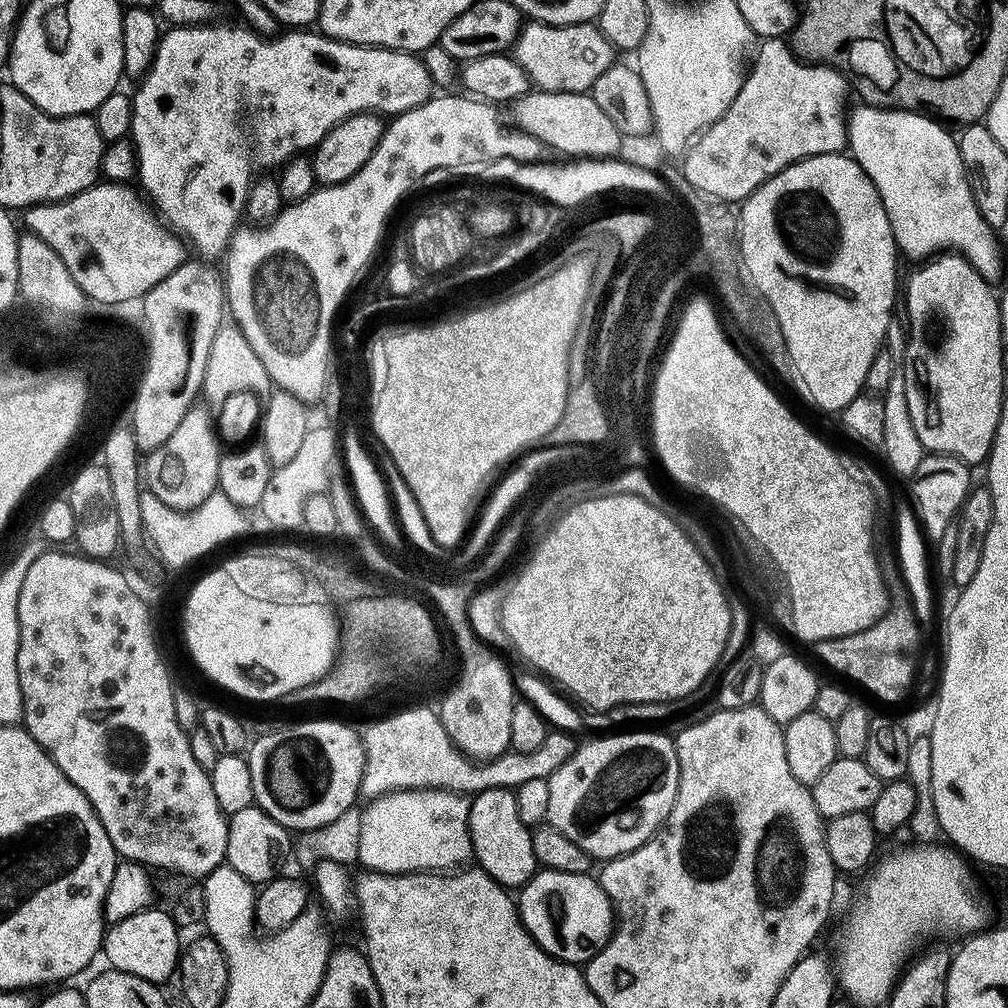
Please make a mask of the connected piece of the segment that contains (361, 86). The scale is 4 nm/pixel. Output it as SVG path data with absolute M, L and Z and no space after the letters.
M209 22L192 27L169 27L160 37L160 45L152 60L152 65L148 67L148 71L137 83L141 84L137 86L136 93L132 92L130 96L132 99L130 139L132 145L136 147L136 176L141 184L139 187L142 189L143 195L150 201L151 207L158 213L159 219L189 245L192 243L201 252L199 255L204 258L225 255L228 241L231 240L233 232L241 223L240 215L244 212L244 203L249 203L248 191L252 189L252 182L261 174L279 169L287 164L299 153L296 152L299 148L315 149L317 144L324 141L326 134L333 126L340 124L343 120L349 120L351 116L357 116L359 112L397 116L424 104L434 92L431 75L423 59L420 59L415 53L331 40L316 30L284 30L275 38L269 38L252 31L248 26L239 28L236 24L218 23Z

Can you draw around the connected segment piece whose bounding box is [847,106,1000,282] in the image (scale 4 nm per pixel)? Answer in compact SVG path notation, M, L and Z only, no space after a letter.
M860 106L860 109L856 113L853 111L848 118L847 147L850 149L852 159L859 162L864 173L870 178L870 182L874 182L874 186L882 198L886 218L890 218L890 230L896 239L896 247L903 255L905 252L910 259L916 260L912 262L924 262L937 254L959 254L970 261L974 270L978 270L978 274L982 274L989 282L996 282L996 279L1000 276L1000 244L996 241L997 233L982 218L978 206L974 202L972 184L968 181L968 173L964 170L957 137L951 136L943 127L947 128L939 119L923 112L906 112L898 108L882 108L879 106Z

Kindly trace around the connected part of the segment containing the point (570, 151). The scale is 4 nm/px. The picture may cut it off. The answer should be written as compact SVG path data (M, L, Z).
M529 90L515 101L512 116L515 127L530 134L541 145L557 148L568 158L612 158L620 148L622 134L610 122L606 110L583 92L542 92Z

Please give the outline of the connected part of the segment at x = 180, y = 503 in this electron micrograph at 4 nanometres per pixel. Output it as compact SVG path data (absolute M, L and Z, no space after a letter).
M199 406L190 408L168 441L143 457L142 480L147 491L156 495L166 506L191 512L206 502L208 495L218 488L219 462L222 457L220 446L217 429L211 419L208 421L207 412Z

